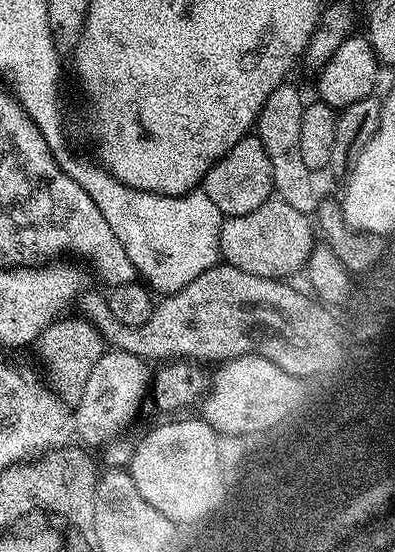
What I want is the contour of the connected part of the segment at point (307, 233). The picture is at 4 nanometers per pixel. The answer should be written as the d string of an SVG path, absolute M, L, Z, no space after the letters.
M271 197L259 209L251 209L251 213L230 215L221 224L221 259L233 267L243 269L247 273L255 273L259 277L284 280L285 275L293 275L306 266L309 254L315 246L314 228L310 218L300 211L291 208L281 198Z

